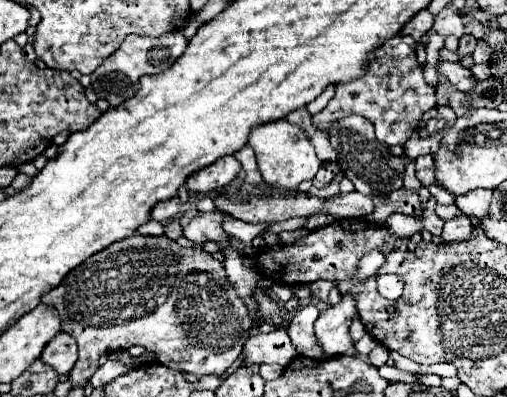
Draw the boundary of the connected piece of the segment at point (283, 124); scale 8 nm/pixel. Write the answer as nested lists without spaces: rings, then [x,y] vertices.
[[[285,119],[253,127],[251,133],[249,133],[249,145],[255,151],[257,165],[259,165],[259,171],[263,175],[263,181],[279,193],[295,191],[301,181],[311,181],[321,167],[321,161],[317,159],[315,149],[307,141],[301,127],[291,125]]]

